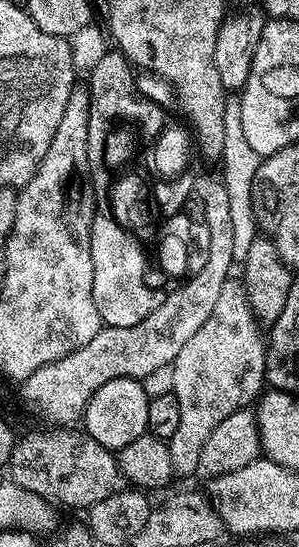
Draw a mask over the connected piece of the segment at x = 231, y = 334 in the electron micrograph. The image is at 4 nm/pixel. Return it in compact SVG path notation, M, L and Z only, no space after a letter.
M230 279L223 283L215 311L187 339L187 347L173 360L171 392L179 399L179 428L167 439L171 451L171 467L180 477L193 477L199 467L199 455L211 431L235 411L258 400L265 380L266 338L249 302L245 282Z

